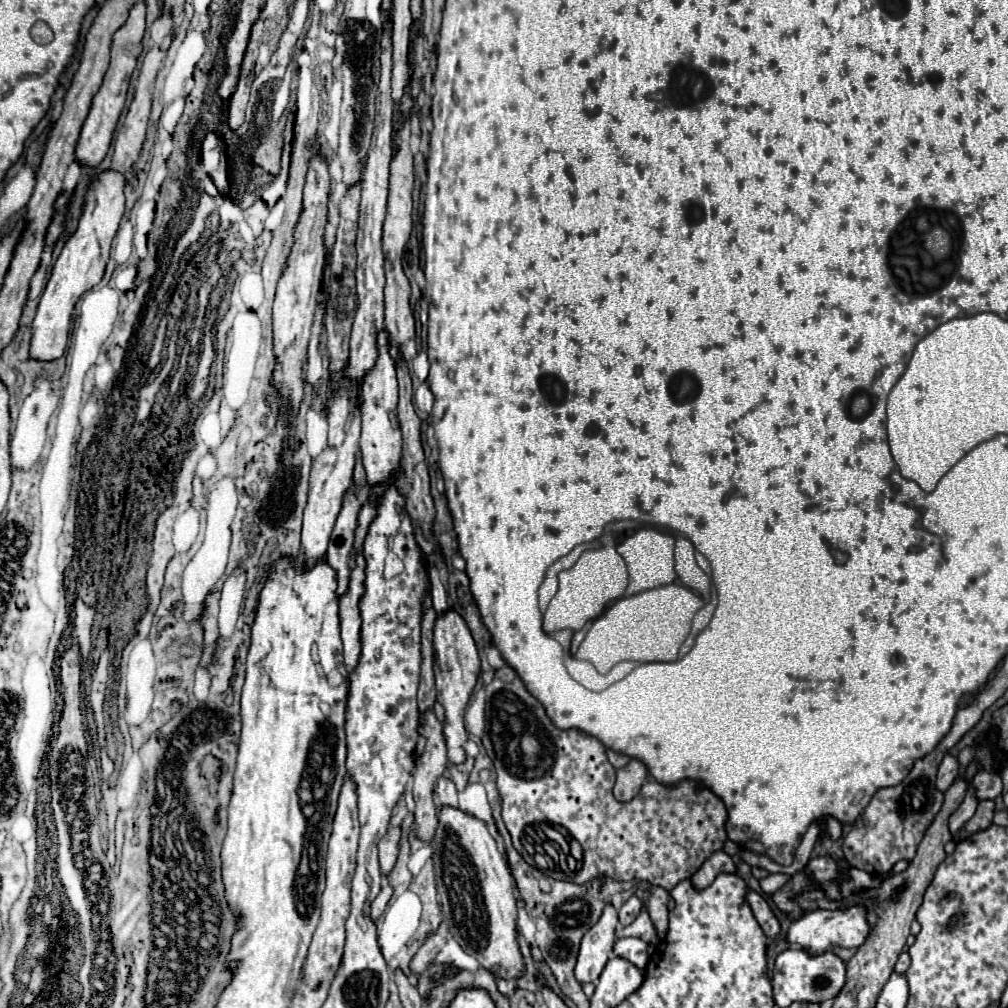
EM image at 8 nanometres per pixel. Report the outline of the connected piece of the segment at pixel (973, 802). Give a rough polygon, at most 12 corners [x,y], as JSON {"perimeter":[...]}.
{"perimeter":[[969,789],[949,819],[951,833],[975,815],[977,795]]}

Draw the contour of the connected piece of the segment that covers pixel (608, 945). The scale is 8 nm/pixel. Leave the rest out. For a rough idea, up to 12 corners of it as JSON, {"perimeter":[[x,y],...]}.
{"perimeter":[[617,911],[601,919],[581,941],[575,979],[593,983],[611,959]]}

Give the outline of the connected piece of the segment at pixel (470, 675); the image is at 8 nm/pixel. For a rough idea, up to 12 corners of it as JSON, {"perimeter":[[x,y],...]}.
{"perimeter":[[455,611],[435,621],[437,701],[451,765],[465,761],[463,713],[479,677]]}

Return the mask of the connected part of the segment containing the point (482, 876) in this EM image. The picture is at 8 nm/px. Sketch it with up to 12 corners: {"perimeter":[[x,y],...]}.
{"perimeter":[[473,815],[433,839],[449,933],[495,979],[519,979],[513,877]]}

